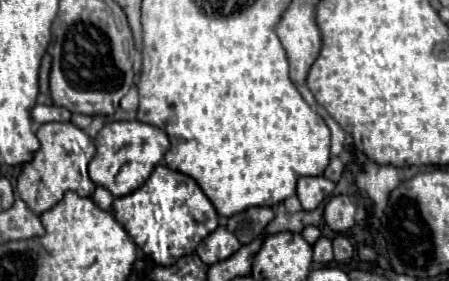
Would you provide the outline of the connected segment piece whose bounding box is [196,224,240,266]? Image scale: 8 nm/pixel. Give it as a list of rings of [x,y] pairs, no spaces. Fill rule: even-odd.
[[[220,224],[216,228],[216,232],[210,232],[196,248],[196,254],[200,256],[200,260],[204,260],[204,264],[216,264],[220,260],[226,260],[228,256],[232,256],[236,250],[240,248],[238,238],[224,226]]]

